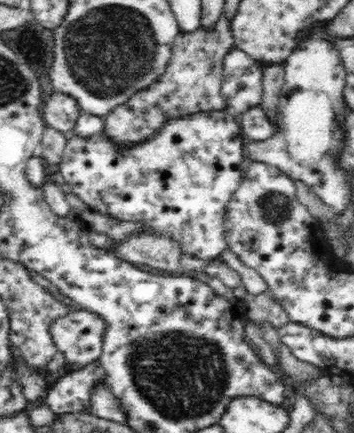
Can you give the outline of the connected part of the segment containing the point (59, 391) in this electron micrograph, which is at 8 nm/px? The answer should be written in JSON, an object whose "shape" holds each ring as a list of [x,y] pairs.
{"shape":[[[98,363],[70,369],[50,387],[46,403],[52,412],[69,412],[88,408],[88,392],[91,383],[104,374]]]}

